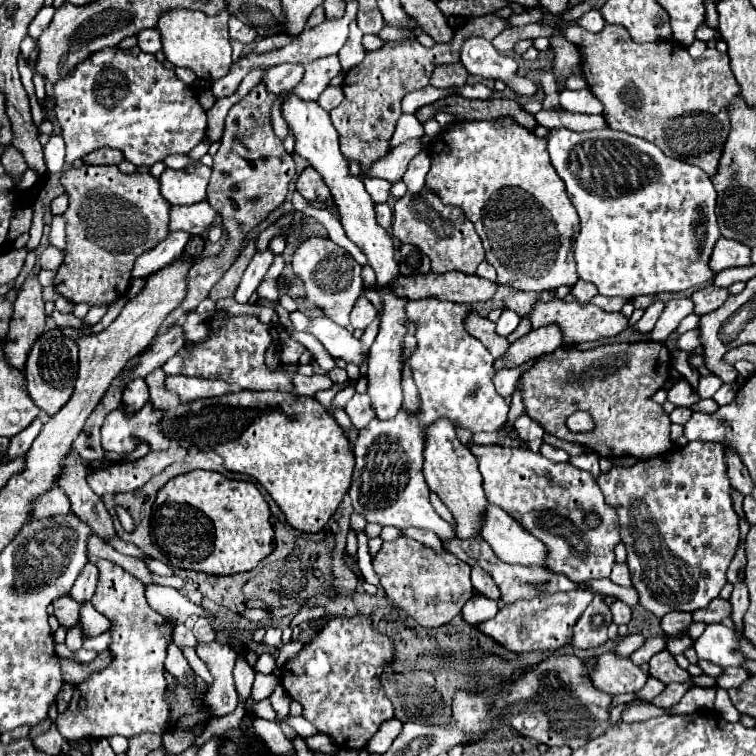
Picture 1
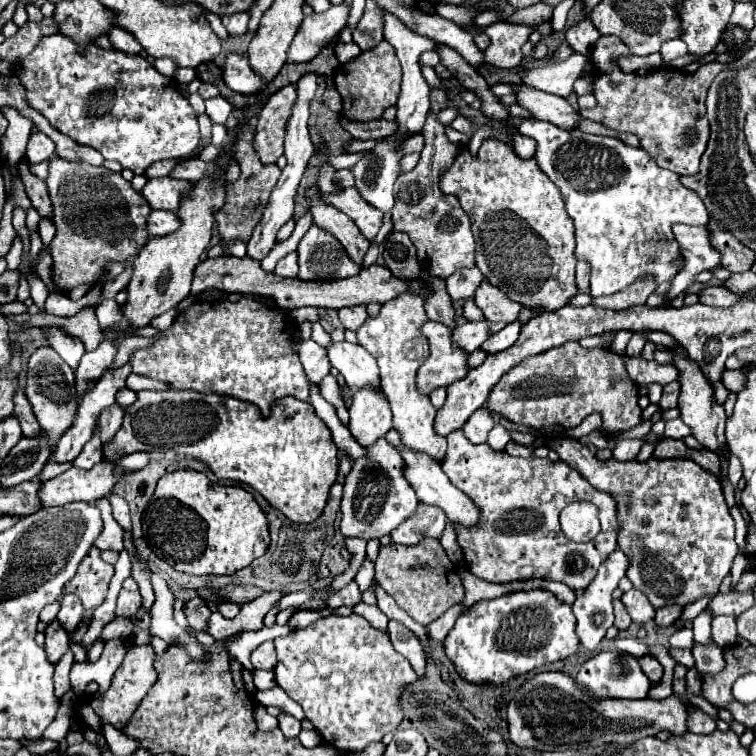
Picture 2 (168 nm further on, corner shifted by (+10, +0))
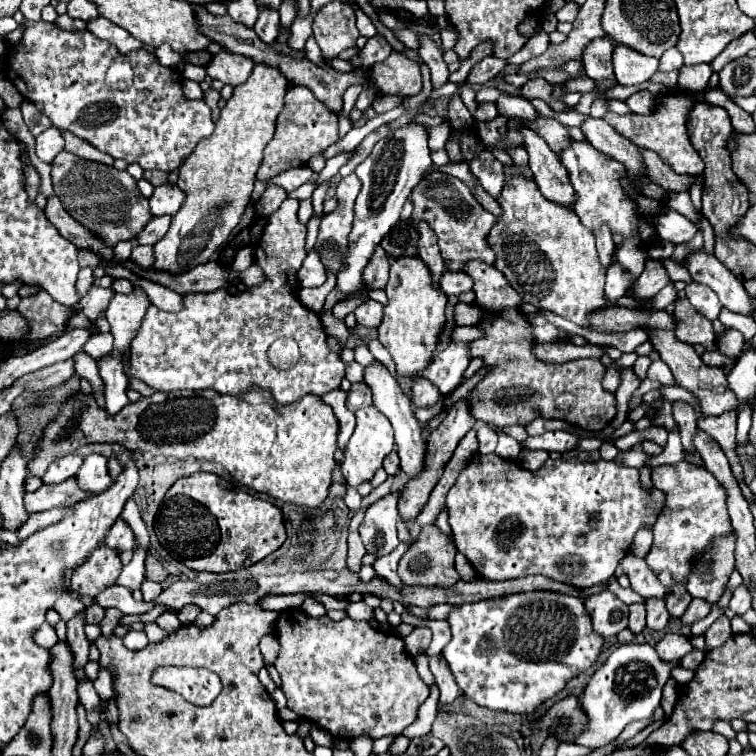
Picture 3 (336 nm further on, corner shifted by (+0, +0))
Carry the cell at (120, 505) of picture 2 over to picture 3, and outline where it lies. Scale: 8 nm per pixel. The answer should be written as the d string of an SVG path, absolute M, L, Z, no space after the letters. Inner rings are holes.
M150 551L146 553L146 563L144 563L144 567L146 567L146 579L156 581L156 583L164 583L164 581L168 579L166 567L164 567Z

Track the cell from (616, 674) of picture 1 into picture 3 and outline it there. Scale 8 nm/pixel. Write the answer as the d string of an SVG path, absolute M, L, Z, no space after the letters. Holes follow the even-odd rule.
M626 643L616 647L604 665L592 673L582 693L582 709L590 719L590 727L574 743L592 749L604 747L616 739L630 721L648 719L662 699L662 687L668 681L672 667L674 665L662 661L648 643Z

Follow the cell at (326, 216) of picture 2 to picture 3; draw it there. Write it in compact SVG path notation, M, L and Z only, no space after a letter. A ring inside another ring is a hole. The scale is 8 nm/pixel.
M382 247L374 249L372 259L364 267L364 281L366 281L366 285L370 289L384 289L386 281L388 281L388 271L390 271L390 263L388 263L386 251Z

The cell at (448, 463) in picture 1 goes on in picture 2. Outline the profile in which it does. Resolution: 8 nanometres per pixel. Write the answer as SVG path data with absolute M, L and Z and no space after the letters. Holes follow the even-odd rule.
M408 291L384 303L380 313L368 317L356 335L360 345L378 361L382 389L388 395L390 409L394 413L394 429L400 433L402 445L412 451L424 451L442 461L446 453L446 439L434 431L436 409L432 407L430 397L424 397L416 389L416 373L424 363L424 357L428 357L428 339L420 333L420 325L424 325L424 321L430 321L424 311L424 297Z

